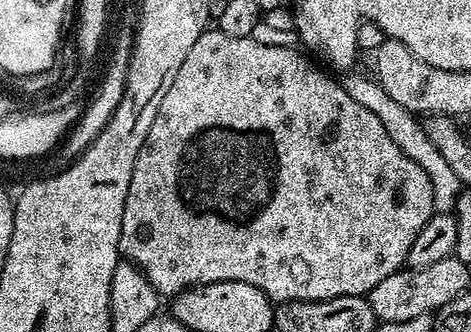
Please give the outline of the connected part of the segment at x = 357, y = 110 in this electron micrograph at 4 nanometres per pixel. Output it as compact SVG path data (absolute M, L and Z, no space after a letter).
M207 29L196 45L192 45L188 57L184 57L184 65L180 65L172 85L168 85L156 121L152 121L152 129L148 129L148 137L144 137L144 145L138 150L136 169L132 169L118 246L121 258L135 263L159 296L173 297L185 291L188 285L199 283L244 281L256 285L256 289L275 304L331 299L341 295L366 297L372 288L384 281L384 277L406 267L408 249L412 249L416 233L420 233L420 229L424 229L436 214L428 173L424 173L424 169L420 169L420 165L416 165L416 161L406 156L400 145L388 137L388 129L384 129L380 117L352 101L337 78L325 75L321 66L313 67L301 50L294 49L290 45L260 45L260 41L252 38L228 37L223 31Z

